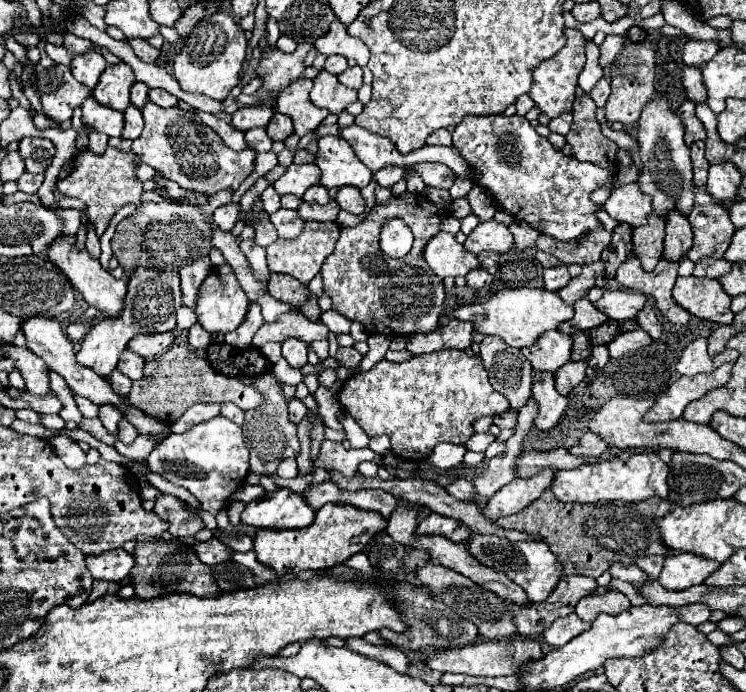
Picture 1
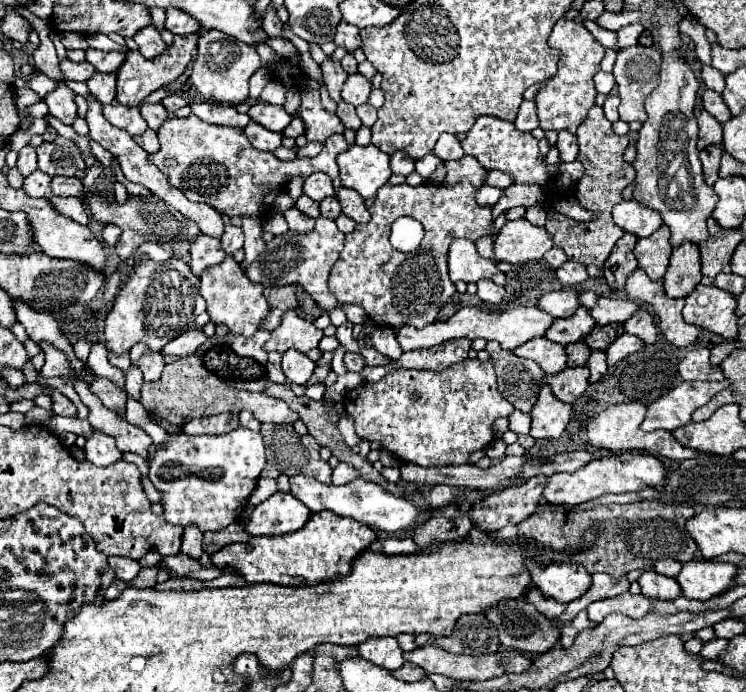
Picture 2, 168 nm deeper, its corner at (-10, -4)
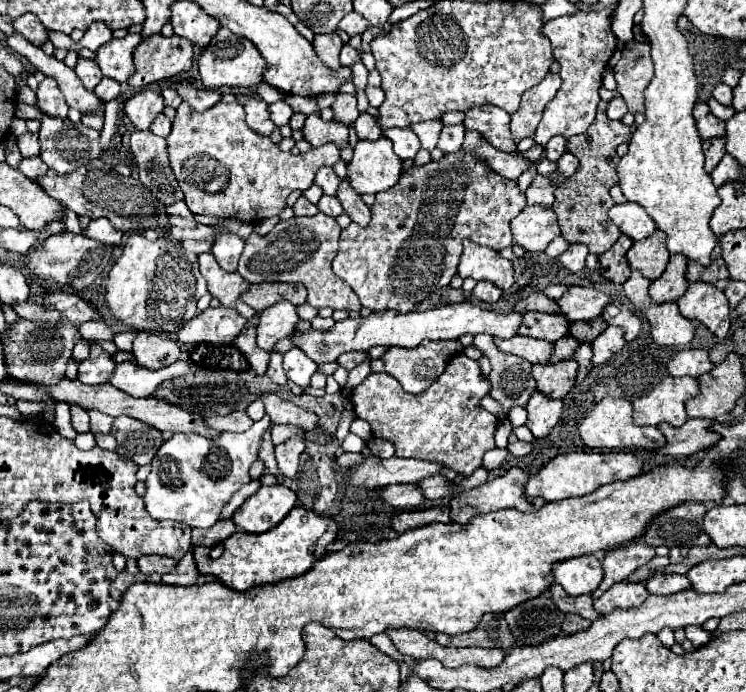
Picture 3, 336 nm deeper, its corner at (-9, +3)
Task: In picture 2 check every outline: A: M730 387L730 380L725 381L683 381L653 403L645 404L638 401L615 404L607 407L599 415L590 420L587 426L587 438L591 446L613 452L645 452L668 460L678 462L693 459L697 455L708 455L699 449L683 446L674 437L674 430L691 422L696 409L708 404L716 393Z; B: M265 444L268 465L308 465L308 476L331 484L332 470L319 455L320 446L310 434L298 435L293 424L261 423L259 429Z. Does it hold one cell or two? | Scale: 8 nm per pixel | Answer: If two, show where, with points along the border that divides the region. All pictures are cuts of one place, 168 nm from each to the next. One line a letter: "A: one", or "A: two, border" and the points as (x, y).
A: two, border (647, 404), (640, 427), (647, 431), (666, 429), (672, 432)
B: one

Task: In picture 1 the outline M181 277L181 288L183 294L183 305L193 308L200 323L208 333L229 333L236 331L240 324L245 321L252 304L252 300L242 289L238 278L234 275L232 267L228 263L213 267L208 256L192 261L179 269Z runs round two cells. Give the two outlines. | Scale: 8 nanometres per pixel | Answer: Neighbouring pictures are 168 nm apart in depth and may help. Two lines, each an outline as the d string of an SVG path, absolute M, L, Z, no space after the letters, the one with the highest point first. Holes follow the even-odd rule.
M202 256L182 267L182 269L179 269L183 305L185 307L194 307L201 282L204 281L205 277L208 277L212 267L210 258L208 256Z
M224 263L220 267L212 267L208 277L201 282L193 310L198 318L197 323L200 323L208 333L225 334L236 331L236 328L240 327L245 321L250 304L252 300L245 294L238 278L234 275L234 270L228 266L228 263Z

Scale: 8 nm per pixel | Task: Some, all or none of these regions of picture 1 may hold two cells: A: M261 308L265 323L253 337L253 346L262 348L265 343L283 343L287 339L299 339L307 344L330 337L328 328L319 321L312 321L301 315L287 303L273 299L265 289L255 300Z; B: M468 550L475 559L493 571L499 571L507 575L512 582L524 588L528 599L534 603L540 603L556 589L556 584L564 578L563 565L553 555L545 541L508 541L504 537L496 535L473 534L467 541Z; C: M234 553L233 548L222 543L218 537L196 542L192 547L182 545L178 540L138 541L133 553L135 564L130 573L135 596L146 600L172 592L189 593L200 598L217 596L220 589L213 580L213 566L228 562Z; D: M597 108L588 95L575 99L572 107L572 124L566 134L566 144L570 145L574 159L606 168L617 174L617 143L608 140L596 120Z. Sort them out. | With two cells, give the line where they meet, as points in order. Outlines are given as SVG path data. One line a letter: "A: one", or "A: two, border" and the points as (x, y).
A: two, border (293, 309), (282, 312), (274, 320), (265, 322)
B: one
C: two, border (192, 547), (191, 549), (197, 558), (212, 567)
D: one

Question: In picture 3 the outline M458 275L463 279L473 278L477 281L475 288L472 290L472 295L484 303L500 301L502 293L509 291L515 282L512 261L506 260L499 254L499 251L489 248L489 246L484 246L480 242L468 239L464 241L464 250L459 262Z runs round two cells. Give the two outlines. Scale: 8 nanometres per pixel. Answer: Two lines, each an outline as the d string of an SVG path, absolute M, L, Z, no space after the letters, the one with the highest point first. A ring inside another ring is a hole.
M465 239L460 258L458 275L495 284L502 292L513 287L514 268L512 261L503 258L499 251L484 246L480 242Z
M477 281L475 288L472 290L472 295L484 303L500 301L502 293L501 289L498 289L495 284L486 281Z

